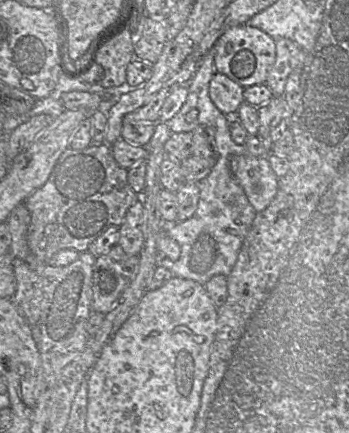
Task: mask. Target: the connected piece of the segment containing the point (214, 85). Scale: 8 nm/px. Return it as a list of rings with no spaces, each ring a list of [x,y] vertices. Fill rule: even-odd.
[[[215,73],[209,83],[209,97],[225,115],[237,115],[244,102],[243,93],[243,87],[220,73]]]

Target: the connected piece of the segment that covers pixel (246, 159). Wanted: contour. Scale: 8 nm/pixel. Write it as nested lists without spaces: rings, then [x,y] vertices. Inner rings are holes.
[[[249,154],[230,157],[231,171],[257,212],[266,209],[278,191],[279,177],[268,158]]]

